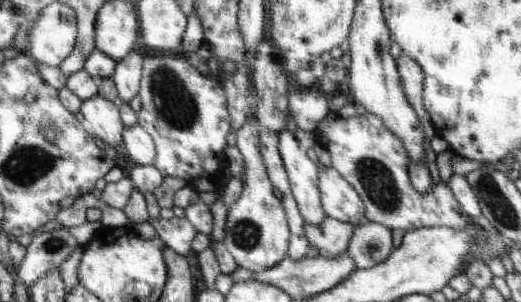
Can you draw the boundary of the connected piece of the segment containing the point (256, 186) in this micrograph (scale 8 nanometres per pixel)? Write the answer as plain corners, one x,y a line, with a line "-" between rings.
250,119
238,129
236,147
245,163
245,184
238,200
227,213
223,243
236,263
251,272
269,270
287,257
290,230
282,202
274,195
274,186
268,177
262,154
259,150
260,127
257,120

